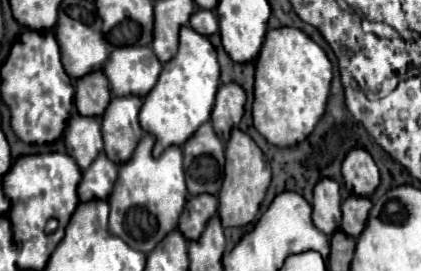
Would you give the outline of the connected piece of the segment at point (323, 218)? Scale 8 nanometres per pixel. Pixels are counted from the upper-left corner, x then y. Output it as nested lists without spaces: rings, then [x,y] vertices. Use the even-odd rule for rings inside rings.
[[[319,181],[313,195],[313,223],[325,235],[333,235],[341,227],[341,193],[335,181]]]

